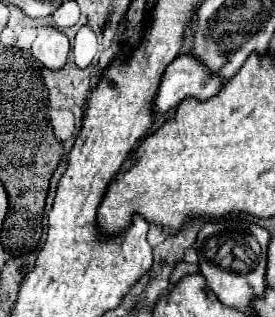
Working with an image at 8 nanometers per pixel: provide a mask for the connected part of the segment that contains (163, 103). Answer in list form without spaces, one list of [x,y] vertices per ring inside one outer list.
[[[179,55],[163,73],[159,91],[153,101],[153,113],[167,113],[185,99],[207,101],[221,89],[217,77],[209,77],[205,67],[189,55]]]

